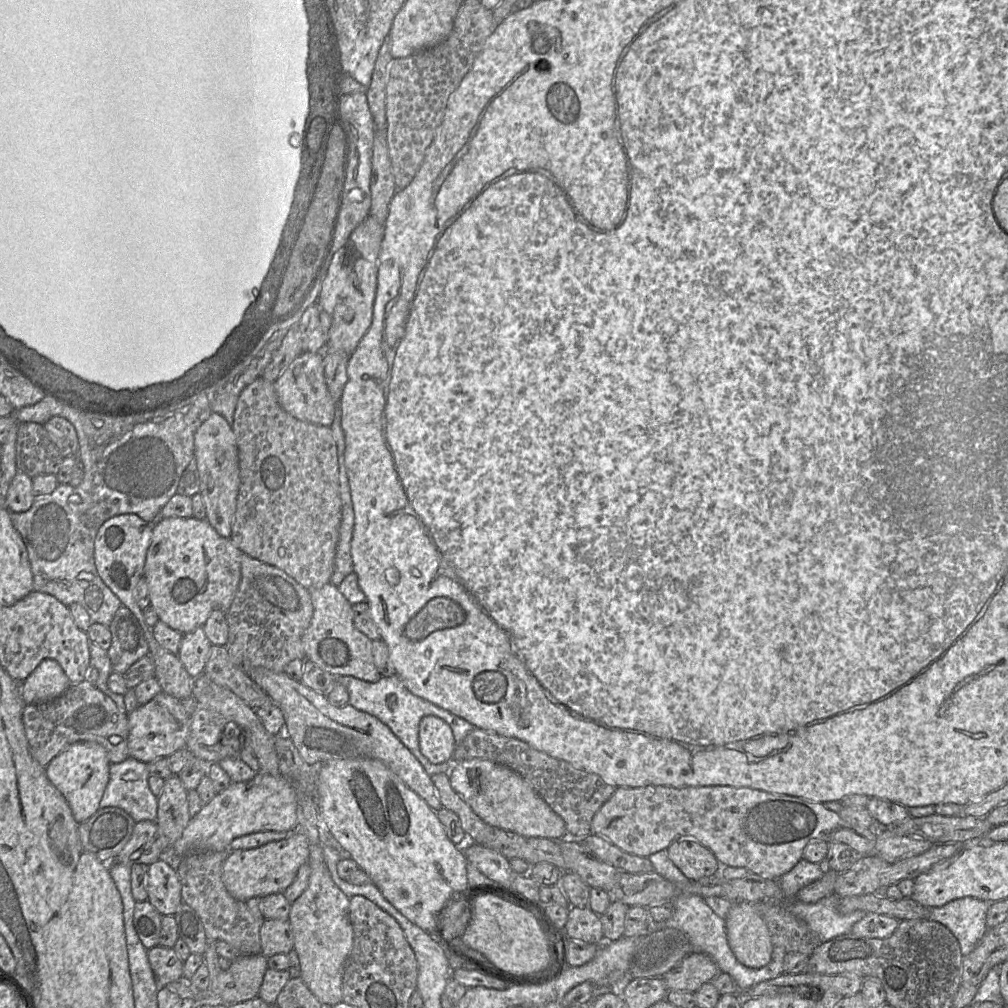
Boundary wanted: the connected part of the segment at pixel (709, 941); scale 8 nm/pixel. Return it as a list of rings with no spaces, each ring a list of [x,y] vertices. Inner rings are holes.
[[[682,893],[673,900],[672,905],[672,916],[665,923],[657,926],[675,928],[685,933],[692,947],[692,953],[704,953],[711,957],[720,972],[727,973],[732,977],[737,985],[738,994],[744,994],[751,987],[777,978],[784,973],[786,951],[783,947],[774,947],[770,963],[762,968],[752,969],[741,964],[728,944],[726,921],[716,915],[701,896]]]

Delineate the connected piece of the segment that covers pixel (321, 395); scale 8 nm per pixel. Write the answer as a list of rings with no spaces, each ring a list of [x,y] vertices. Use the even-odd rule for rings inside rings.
[[[303,352],[273,383],[278,401],[286,412],[301,421],[330,427],[337,403],[327,388],[323,360],[324,352]]]

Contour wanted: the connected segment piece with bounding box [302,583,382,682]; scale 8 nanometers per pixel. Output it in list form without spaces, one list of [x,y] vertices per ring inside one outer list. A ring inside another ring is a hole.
[[[331,583],[308,591],[313,616],[302,638],[306,660],[333,676],[353,676],[367,682],[377,682],[382,675],[374,664],[372,640],[355,627],[350,602]]]

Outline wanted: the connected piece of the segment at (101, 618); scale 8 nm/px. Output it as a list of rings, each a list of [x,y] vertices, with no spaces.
[[[206,392],[156,412],[122,418],[87,414],[50,395],[32,406],[16,410],[14,416],[18,423],[44,425],[55,416],[67,419],[76,429],[78,461],[84,468],[84,477],[78,486],[59,484],[51,494],[35,499],[29,510],[10,512],[12,524],[27,550],[33,575],[33,590],[50,594],[66,606],[78,603],[87,611],[92,622],[108,627],[122,603],[97,572],[94,561],[97,532],[105,521],[121,514],[136,514],[146,522],[154,520],[165,504],[177,494],[180,478],[194,457],[195,433],[211,414]]]

